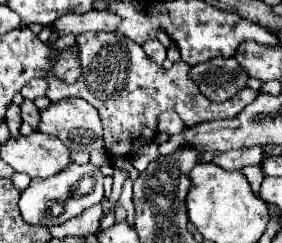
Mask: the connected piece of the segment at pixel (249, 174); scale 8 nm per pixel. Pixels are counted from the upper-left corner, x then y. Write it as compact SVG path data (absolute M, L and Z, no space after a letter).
M249 165L247 169L243 169L241 171L245 177L247 177L247 181L251 183L251 189L255 191L255 193L259 193L259 187L261 187L261 181L263 181L263 171L261 171L261 165Z

